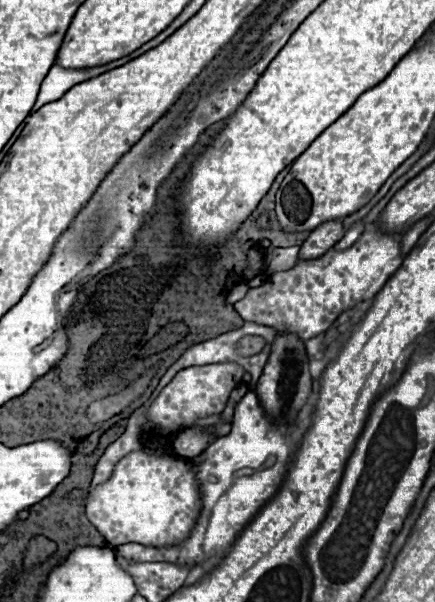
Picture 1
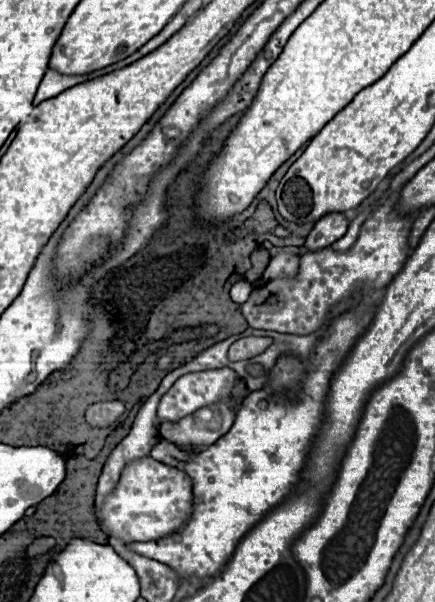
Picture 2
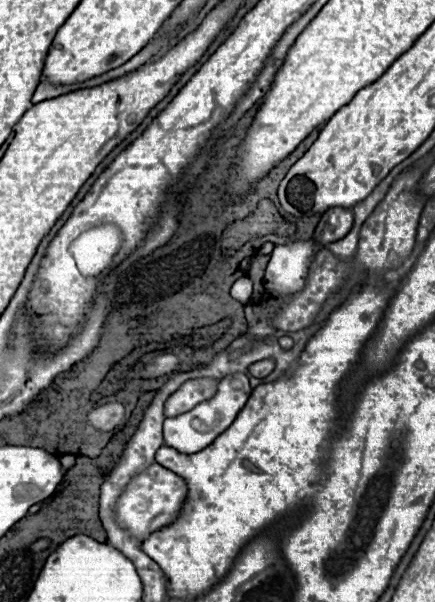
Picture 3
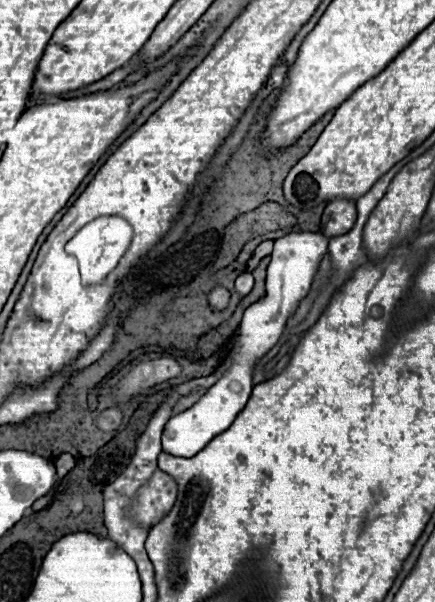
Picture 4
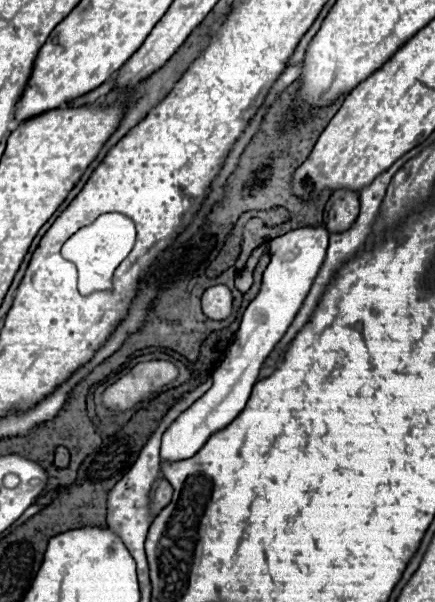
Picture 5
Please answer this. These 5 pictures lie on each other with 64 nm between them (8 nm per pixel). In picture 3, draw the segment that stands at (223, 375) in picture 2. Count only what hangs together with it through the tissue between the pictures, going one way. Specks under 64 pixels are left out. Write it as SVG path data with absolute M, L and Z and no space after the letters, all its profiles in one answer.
M194 378L194 380L186 380L166 400L164 414L166 416L180 416L180 414L192 410L196 404L212 398L212 394L216 394L216 386L218 384L220 384L220 380L214 380L214 378Z

